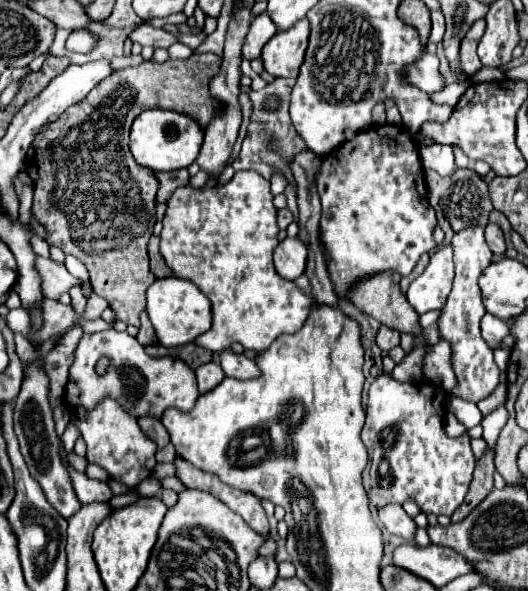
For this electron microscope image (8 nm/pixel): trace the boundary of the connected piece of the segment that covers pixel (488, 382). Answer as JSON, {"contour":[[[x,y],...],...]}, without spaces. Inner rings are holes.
{"contour":[[[470,226],[456,232],[452,238],[452,246],[454,246],[456,278],[454,278],[454,288],[448,296],[448,302],[442,308],[442,314],[438,318],[438,324],[440,324],[442,338],[446,338],[452,344],[452,368],[458,378],[458,384],[452,394],[464,400],[478,402],[498,386],[498,376],[500,376],[500,370],[492,358],[492,350],[488,350],[488,344],[484,342],[480,330],[480,320],[486,314],[486,308],[482,304],[478,276],[492,262],[492,252],[484,242],[482,226]],[[456,284],[458,284],[458,290],[456,290]]]}

